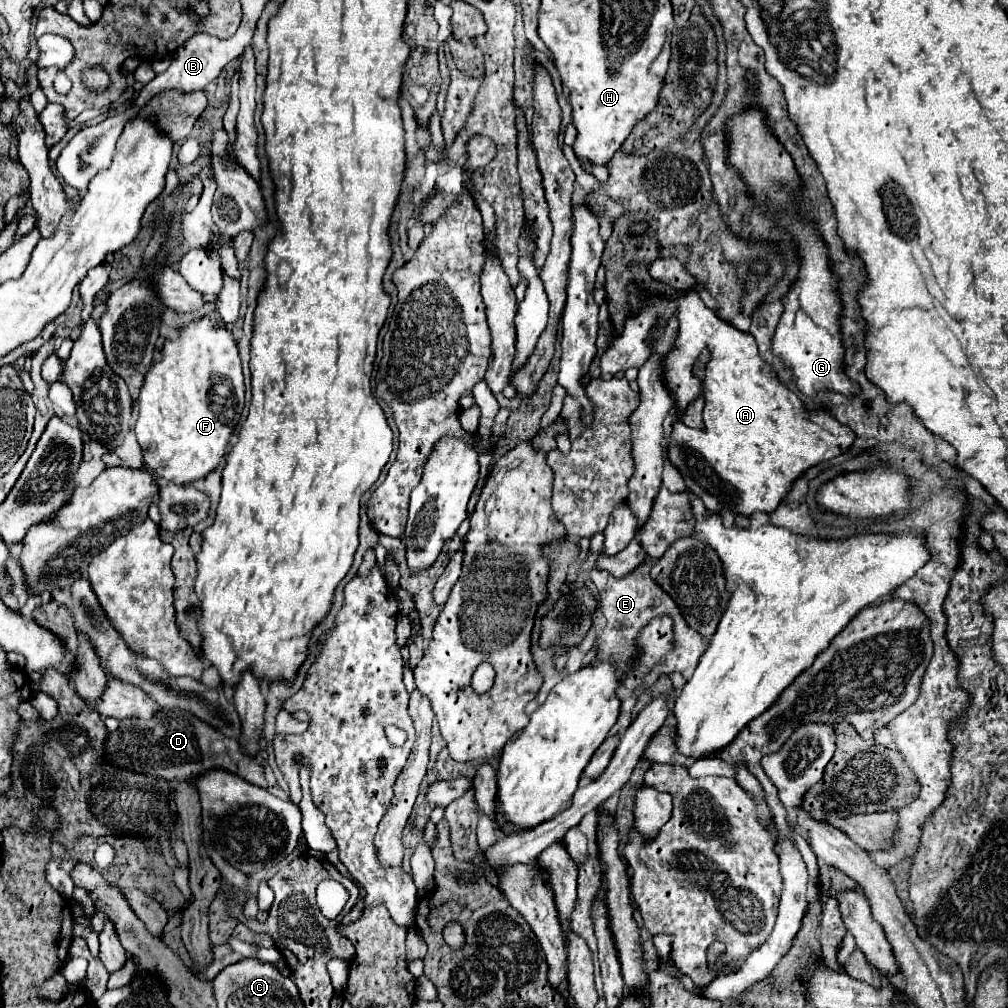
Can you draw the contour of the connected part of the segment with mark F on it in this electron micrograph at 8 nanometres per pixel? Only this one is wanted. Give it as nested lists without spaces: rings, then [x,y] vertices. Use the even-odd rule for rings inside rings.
[[[219,313],[205,315],[197,321],[187,323],[179,329],[177,339],[165,339],[161,347],[161,361],[155,361],[143,381],[143,387],[137,397],[139,417],[135,423],[135,435],[143,451],[143,463],[155,475],[175,481],[189,483],[195,479],[203,479],[209,471],[213,471],[223,453],[231,435],[231,427],[239,423],[243,411],[243,373],[241,359],[233,333],[221,323]],[[215,383],[215,397],[207,397],[211,385]]]

